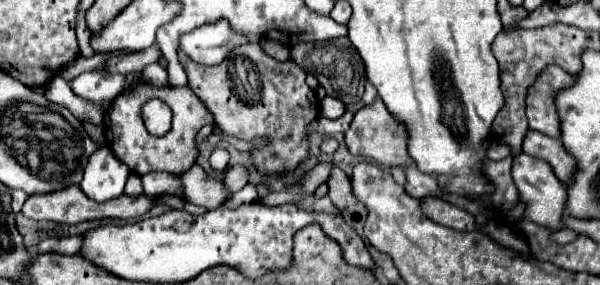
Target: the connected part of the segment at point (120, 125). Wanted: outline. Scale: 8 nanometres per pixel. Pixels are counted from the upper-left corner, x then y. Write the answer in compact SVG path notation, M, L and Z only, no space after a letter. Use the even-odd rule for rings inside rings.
M142 84L130 90L130 94L120 94L114 98L110 110L104 114L104 126L106 126L106 142L114 156L124 162L132 174L144 176L148 172L170 172L170 174L184 174L198 158L198 146L196 146L196 134L202 126L212 124L212 114L202 104L202 100L188 88L188 86L164 86L156 88L152 84ZM150 98L160 98L172 108L172 128L166 136L154 138L148 134L140 108Z

